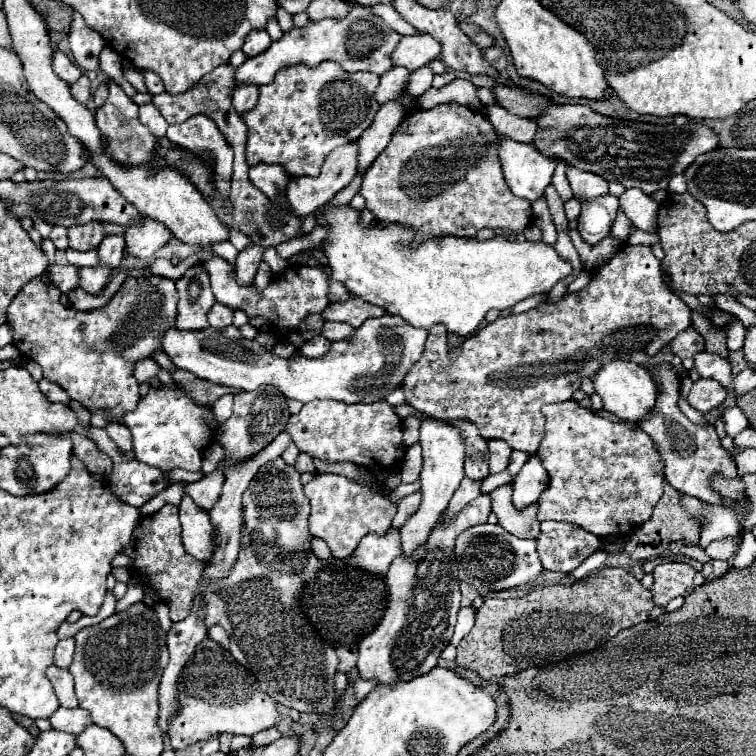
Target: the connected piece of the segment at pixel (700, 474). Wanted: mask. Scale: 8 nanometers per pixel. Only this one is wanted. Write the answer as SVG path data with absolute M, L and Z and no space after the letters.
M658 365L654 367L654 373L658 375L660 379L660 395L658 395L658 401L654 405L654 409L650 411L648 419L644 419L640 423L640 429L646 431L656 447L658 447L658 453L660 457L664 459L666 467L664 467L664 473L666 473L666 481L678 489L680 493L684 495L692 495L692 497L698 497L700 501L704 503L712 503L712 505L724 505L728 509L732 509L738 519L742 519L740 515L746 511L746 503L748 503L748 497L740 497L740 499L730 499L726 501L722 495L716 495L716 491L712 491L712 485L710 485L710 479L716 477L716 475L728 475L728 479L734 479L738 477L736 473L736 465L734 461L730 459L728 451L720 445L720 437L716 435L714 427L700 427L696 423L692 423L678 407L678 395L680 395L680 379L678 375L674 373L674 369L670 365Z

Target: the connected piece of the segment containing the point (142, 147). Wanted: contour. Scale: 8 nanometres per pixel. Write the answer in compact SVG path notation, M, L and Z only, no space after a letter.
M110 83L108 85L108 99L106 103L96 109L96 123L98 123L98 129L108 137L108 147L106 147L106 153L110 155L110 159L114 163L118 163L120 167L138 167L138 165L144 165L148 163L148 159L152 157L152 151L156 145L162 145L162 147L170 147L170 149L176 149L174 143L170 143L168 139L156 139L140 121L138 121L138 105L122 91L120 85L116 83Z

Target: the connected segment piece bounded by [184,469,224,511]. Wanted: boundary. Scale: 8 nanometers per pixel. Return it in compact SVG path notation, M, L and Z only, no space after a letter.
M216 469L214 473L206 475L204 479L196 481L196 483L188 483L184 487L184 493L188 493L196 505L204 507L206 511L210 511L214 507L214 503L220 497L220 489L224 483L224 473L220 469Z

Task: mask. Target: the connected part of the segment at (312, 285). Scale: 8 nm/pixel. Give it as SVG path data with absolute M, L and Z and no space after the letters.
M212 255L206 261L200 261L200 265L210 275L210 285L214 291L214 297L218 303L228 305L230 309L242 309L248 317L264 317L270 321L272 329L280 337L288 337L292 331L298 331L298 323L306 319L312 313L322 313L328 307L328 281L330 277L324 273L322 267L310 267L310 265L292 265L282 275L274 277L270 285L264 289L262 295L256 293L256 287L240 287L234 277L234 267L228 265L222 257Z

